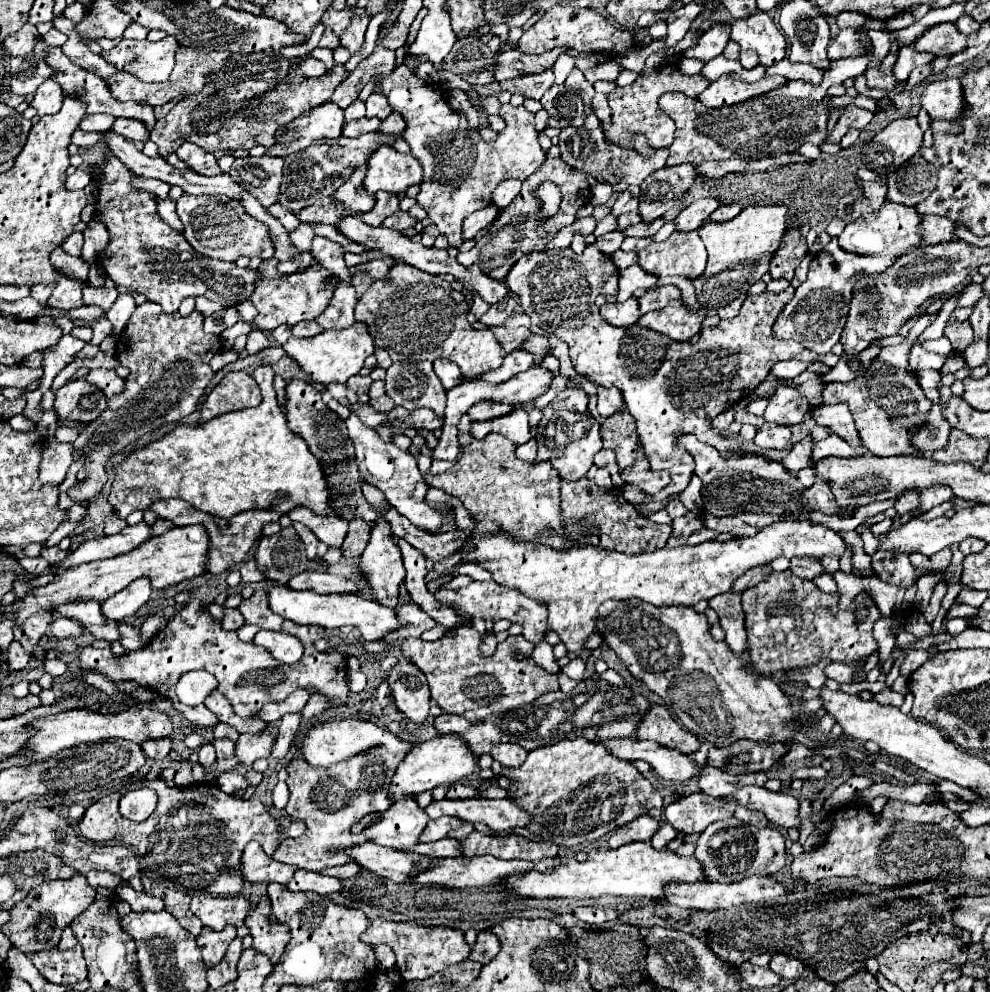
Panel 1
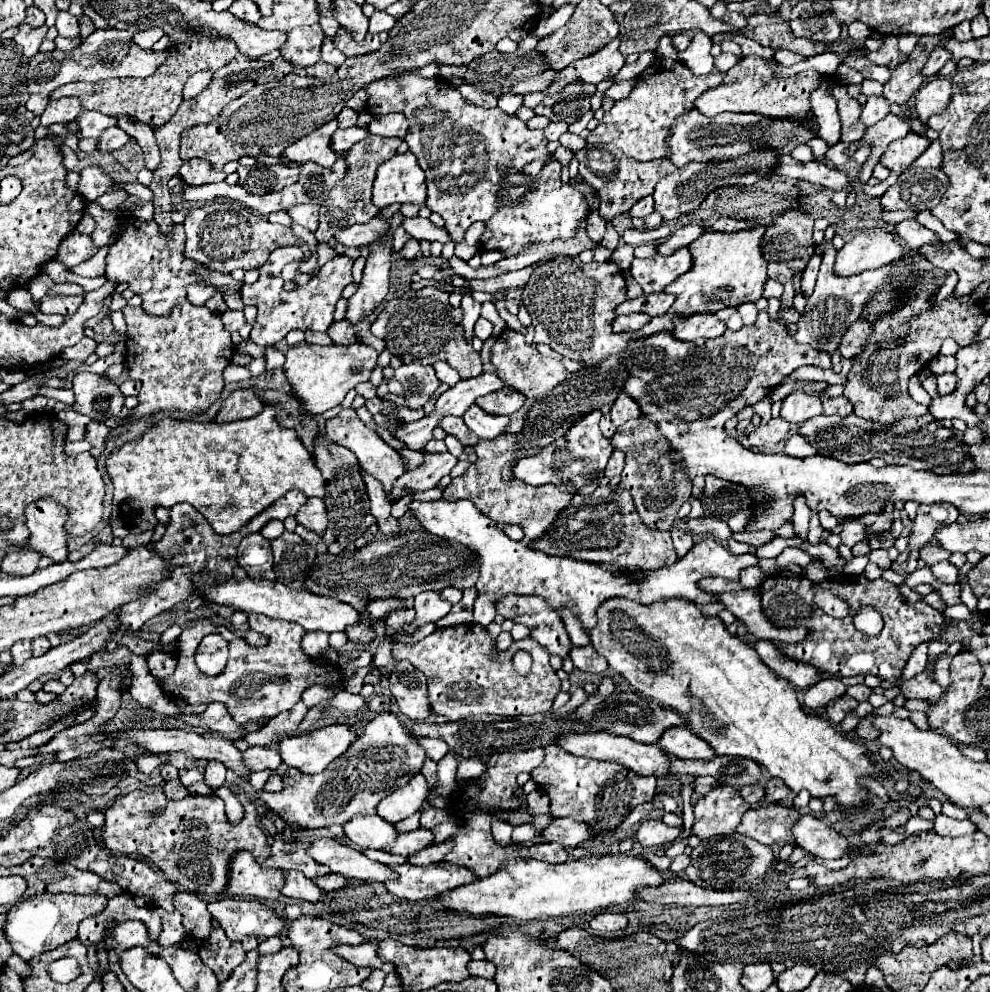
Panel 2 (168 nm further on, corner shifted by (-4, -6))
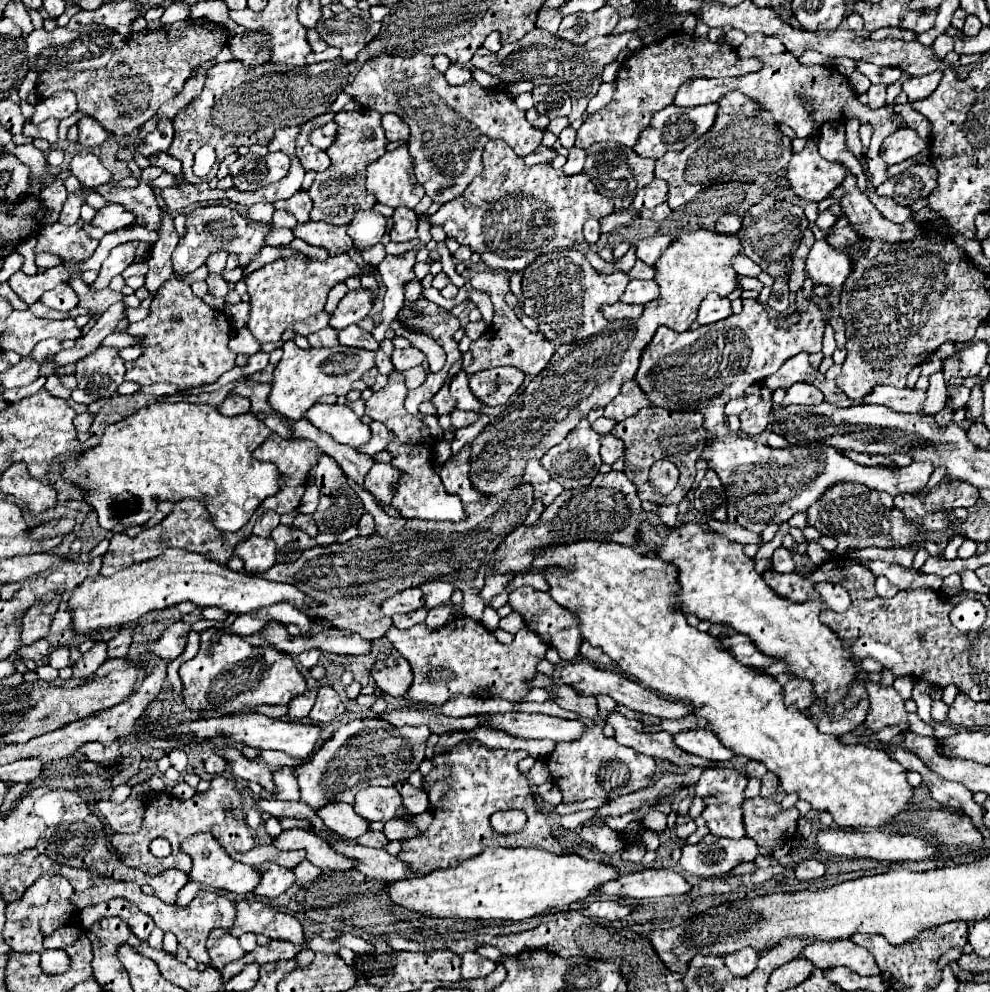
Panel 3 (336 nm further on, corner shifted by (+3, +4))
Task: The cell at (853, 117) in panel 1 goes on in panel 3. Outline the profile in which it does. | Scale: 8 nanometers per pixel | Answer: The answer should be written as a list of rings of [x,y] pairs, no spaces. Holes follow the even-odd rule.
[[[871,85],[867,95],[869,95],[869,105],[871,109],[879,109],[885,105],[885,91],[887,87],[885,85]]]

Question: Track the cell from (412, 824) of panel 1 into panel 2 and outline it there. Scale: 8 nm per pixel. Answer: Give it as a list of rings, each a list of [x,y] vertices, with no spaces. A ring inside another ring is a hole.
[[[356,815],[346,823],[344,833],[352,839],[354,845],[364,849],[386,849],[398,839],[394,823],[388,823],[380,815]]]

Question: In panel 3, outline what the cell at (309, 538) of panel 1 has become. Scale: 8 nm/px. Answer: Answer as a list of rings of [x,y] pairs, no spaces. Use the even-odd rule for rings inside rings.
[[[297,515],[295,517],[295,521],[293,521],[293,525],[297,527],[297,529],[301,529],[301,531],[305,531],[307,535],[311,535],[311,537],[317,537],[317,525],[315,525],[315,519],[313,519],[313,515]]]

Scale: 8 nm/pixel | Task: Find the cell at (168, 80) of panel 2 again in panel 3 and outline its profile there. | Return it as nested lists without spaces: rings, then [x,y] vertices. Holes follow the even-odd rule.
[[[189,19],[183,23],[163,25],[153,31],[131,33],[127,37],[127,47],[117,49],[115,57],[101,69],[87,71],[47,71],[37,79],[35,93],[41,99],[51,97],[57,91],[73,91],[77,95],[79,111],[93,117],[107,133],[115,137],[129,135],[135,129],[141,129],[163,103],[173,99],[183,83],[189,79],[191,71],[219,55],[225,47],[223,27],[205,19]]]

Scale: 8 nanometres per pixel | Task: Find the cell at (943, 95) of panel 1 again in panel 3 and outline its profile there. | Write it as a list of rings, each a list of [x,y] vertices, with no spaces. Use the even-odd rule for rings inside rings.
[[[933,71],[921,77],[909,77],[907,81],[903,81],[903,91],[909,95],[909,103],[915,103],[919,99],[929,97],[937,85],[941,81],[941,71]]]

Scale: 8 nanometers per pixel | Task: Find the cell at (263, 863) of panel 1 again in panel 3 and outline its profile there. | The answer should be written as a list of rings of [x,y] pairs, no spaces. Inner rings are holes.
[[[207,833],[205,835],[189,837],[187,841],[183,841],[181,843],[181,851],[193,859],[193,867],[191,867],[191,873],[189,873],[191,881],[203,883],[203,885],[213,887],[213,889],[223,889],[223,891],[239,893],[239,895],[251,893],[251,889],[255,889],[255,883],[259,883],[259,873],[253,867],[233,861],[225,853],[225,849],[221,849],[221,845],[211,835],[207,835]]]

